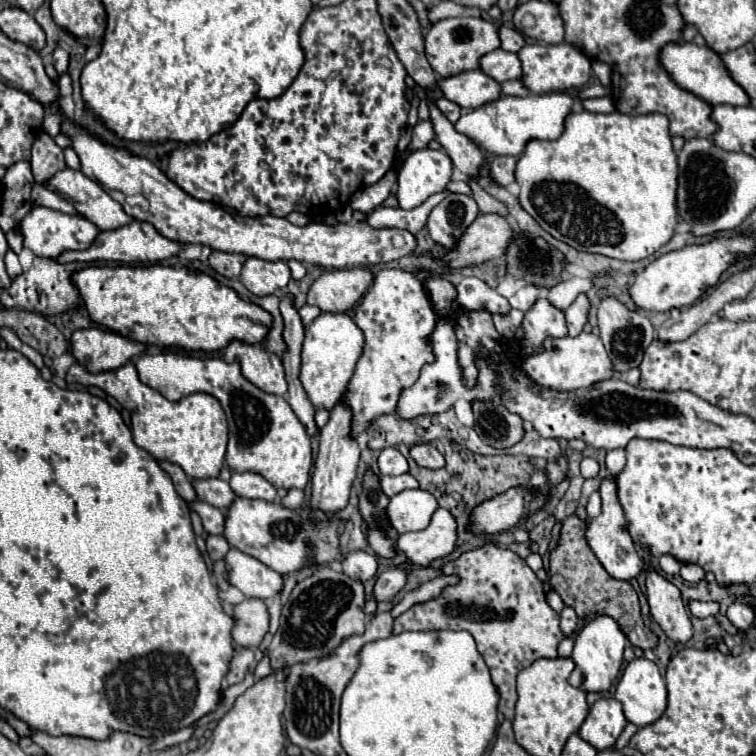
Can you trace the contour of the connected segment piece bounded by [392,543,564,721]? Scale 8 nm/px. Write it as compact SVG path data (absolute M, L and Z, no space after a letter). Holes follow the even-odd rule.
M484 543L478 549L462 553L456 561L440 567L442 575L456 575L460 581L442 589L440 597L412 605L394 619L392 633L402 631L432 631L432 629L466 629L476 639L478 651L484 657L492 681L500 691L498 709L508 721L514 719L516 705L516 675L530 667L536 659L554 659L558 643L564 639L558 623L560 615L546 603L544 585L526 561L494 543ZM530 621L530 629L528 623Z

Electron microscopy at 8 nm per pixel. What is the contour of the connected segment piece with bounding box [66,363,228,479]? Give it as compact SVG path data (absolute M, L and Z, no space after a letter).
M74 363L66 373L68 383L94 385L112 395L124 409L132 411L132 437L138 447L154 455L156 459L164 459L176 463L184 469L184 473L192 479L208 479L218 477L224 465L226 441L228 441L228 425L226 415L212 395L192 393L180 401L168 401L158 391L150 389L138 379L138 371L134 363L126 363L114 371L88 373L82 365Z

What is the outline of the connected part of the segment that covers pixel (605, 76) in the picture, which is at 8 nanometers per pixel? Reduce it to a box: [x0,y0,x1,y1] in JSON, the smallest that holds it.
[592,61,612,85]

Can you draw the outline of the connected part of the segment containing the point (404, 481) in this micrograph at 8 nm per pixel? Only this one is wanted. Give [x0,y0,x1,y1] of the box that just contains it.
[380,473,418,497]

